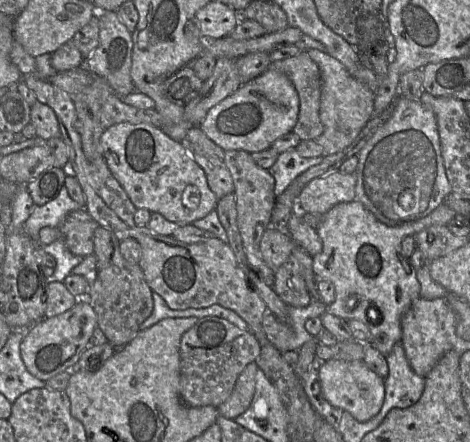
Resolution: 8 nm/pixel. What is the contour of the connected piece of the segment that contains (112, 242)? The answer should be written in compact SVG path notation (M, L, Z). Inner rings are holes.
M103 226L94 232L94 255L97 259L96 273L90 278L85 299L93 306L97 324L115 348L129 343L140 331L141 324L152 314L153 290L148 285L138 263L128 262L120 252L120 240Z

